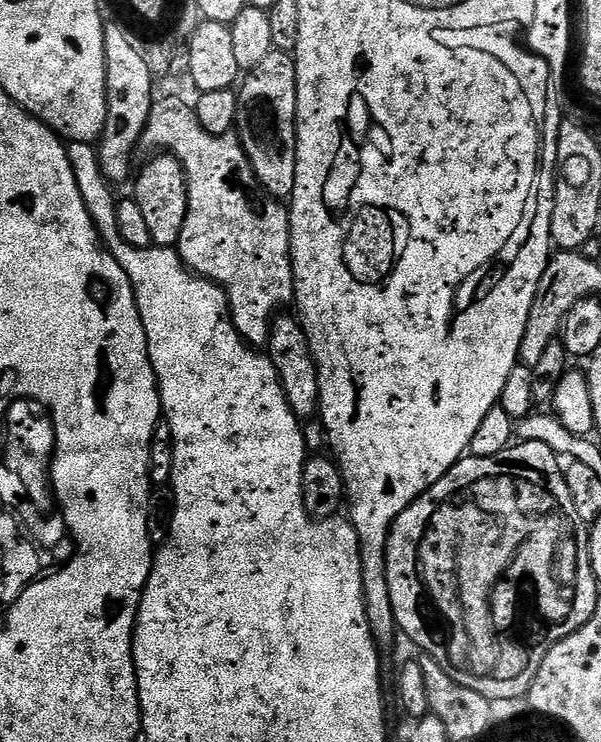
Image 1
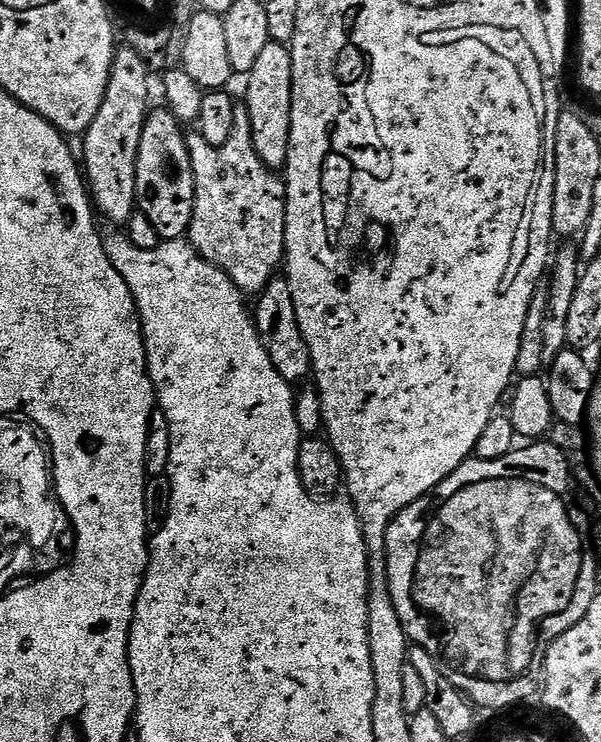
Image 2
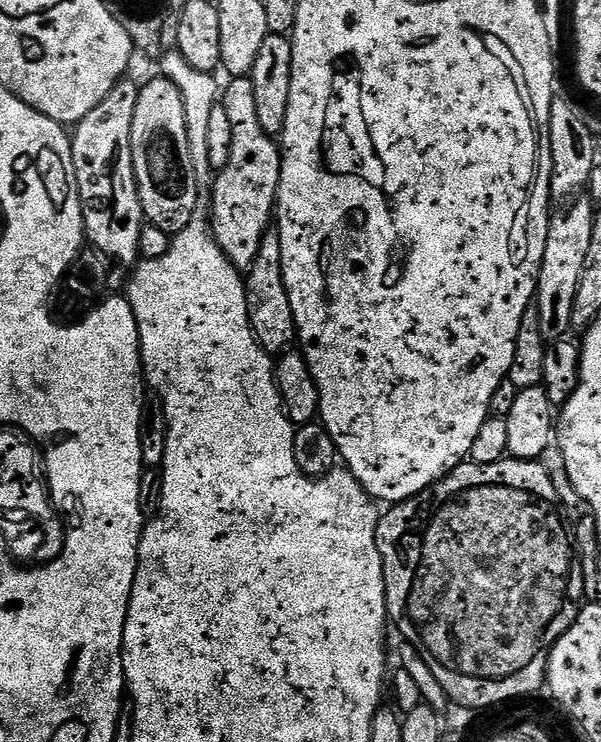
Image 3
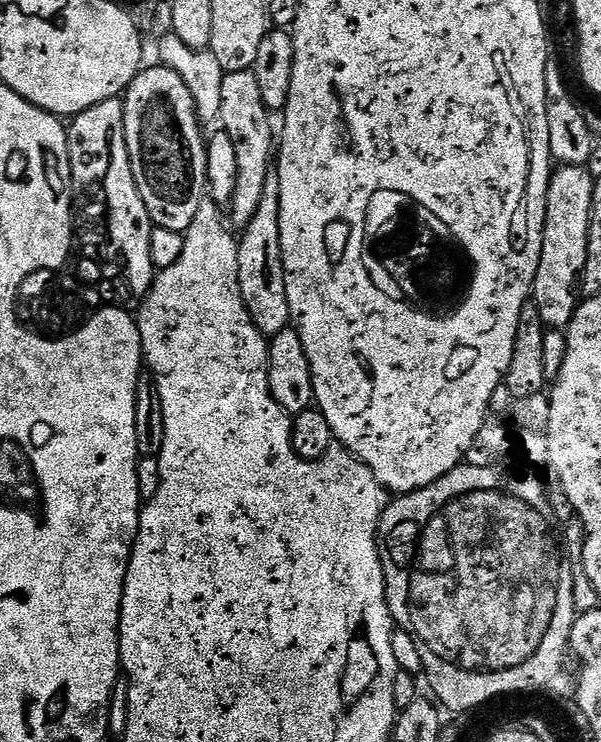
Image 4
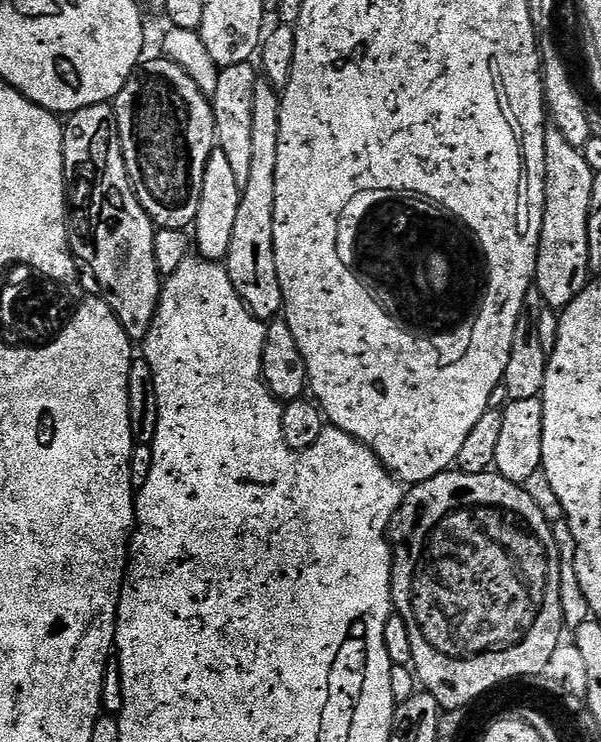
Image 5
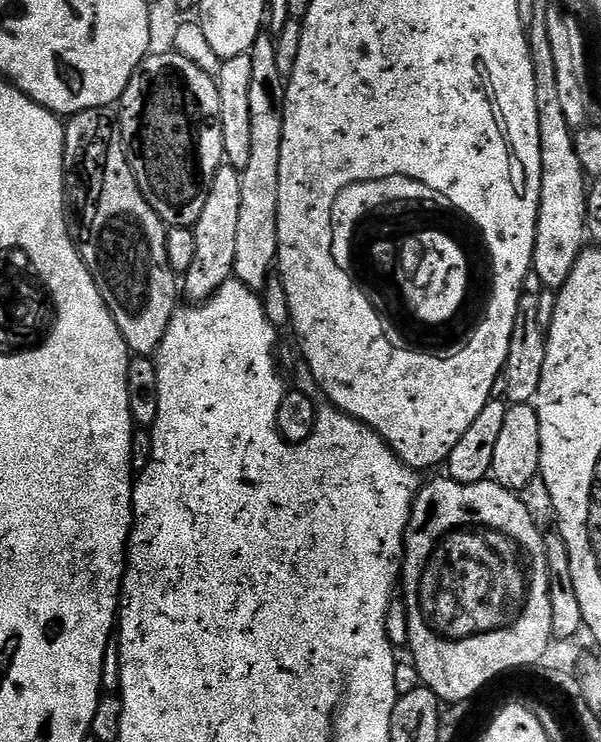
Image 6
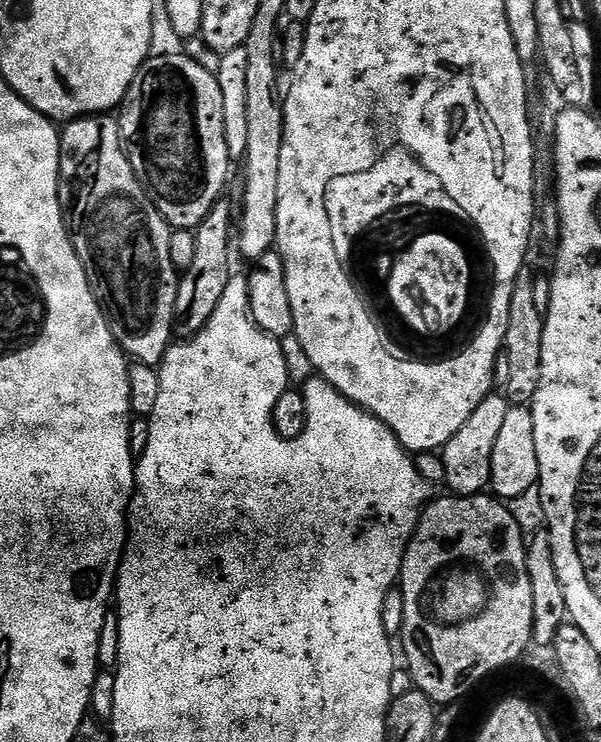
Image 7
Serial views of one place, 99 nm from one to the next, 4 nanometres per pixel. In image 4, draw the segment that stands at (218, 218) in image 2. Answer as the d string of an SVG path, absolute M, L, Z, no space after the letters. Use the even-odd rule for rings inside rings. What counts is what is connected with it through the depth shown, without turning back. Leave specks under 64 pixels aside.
M250 68L237 72L226 72L222 78L222 100L219 123L223 131L230 134L234 142L234 154L238 154L238 182L234 190L234 198L230 205L231 223L237 229L244 229L254 218L254 210L262 200L262 189L266 186L266 178L274 168L274 128L268 108L262 102L262 93L258 87L258 78Z

